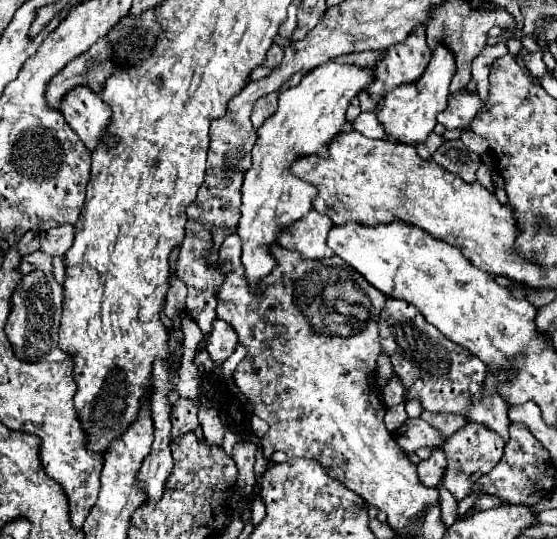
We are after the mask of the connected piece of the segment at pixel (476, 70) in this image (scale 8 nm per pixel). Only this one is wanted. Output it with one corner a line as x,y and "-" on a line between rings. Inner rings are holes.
498,42
494,46
488,46
486,50
482,50
474,62
472,62
472,78
474,82
478,84
478,95
482,101
481,108
478,113
486,113
487,109
487,98
490,94
490,82
488,82
488,74
492,67
492,62
500,56
504,56
508,50
506,50
506,44
504,42

